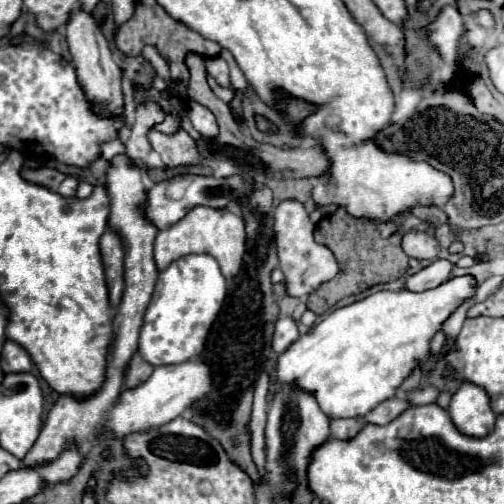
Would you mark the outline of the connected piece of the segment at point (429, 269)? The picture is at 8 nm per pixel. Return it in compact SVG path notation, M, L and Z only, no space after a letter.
M435 259L431 265L423 267L419 273L407 277L405 289L411 289L411 291L433 289L433 287L445 283L451 277L451 269L453 267L455 265L449 259Z

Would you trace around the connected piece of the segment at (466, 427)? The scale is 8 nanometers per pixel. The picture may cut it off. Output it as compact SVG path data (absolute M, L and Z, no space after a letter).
M465 381L447 407L455 427L471 437L485 437L493 431L497 415L491 409L489 395L479 385Z

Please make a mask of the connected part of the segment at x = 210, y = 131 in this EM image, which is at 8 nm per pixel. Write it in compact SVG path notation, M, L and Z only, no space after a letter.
M189 101L187 103L187 117L203 137L217 137L219 125L209 109L205 109L203 105L199 105L195 101Z

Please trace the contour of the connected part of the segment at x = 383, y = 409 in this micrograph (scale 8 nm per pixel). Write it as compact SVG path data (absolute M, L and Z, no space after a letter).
M393 397L393 399L387 399L383 403L379 403L373 411L369 411L365 415L365 423L377 423L377 425L387 425L389 421L393 421L397 415L401 415L411 403L407 399L399 399L399 397Z

